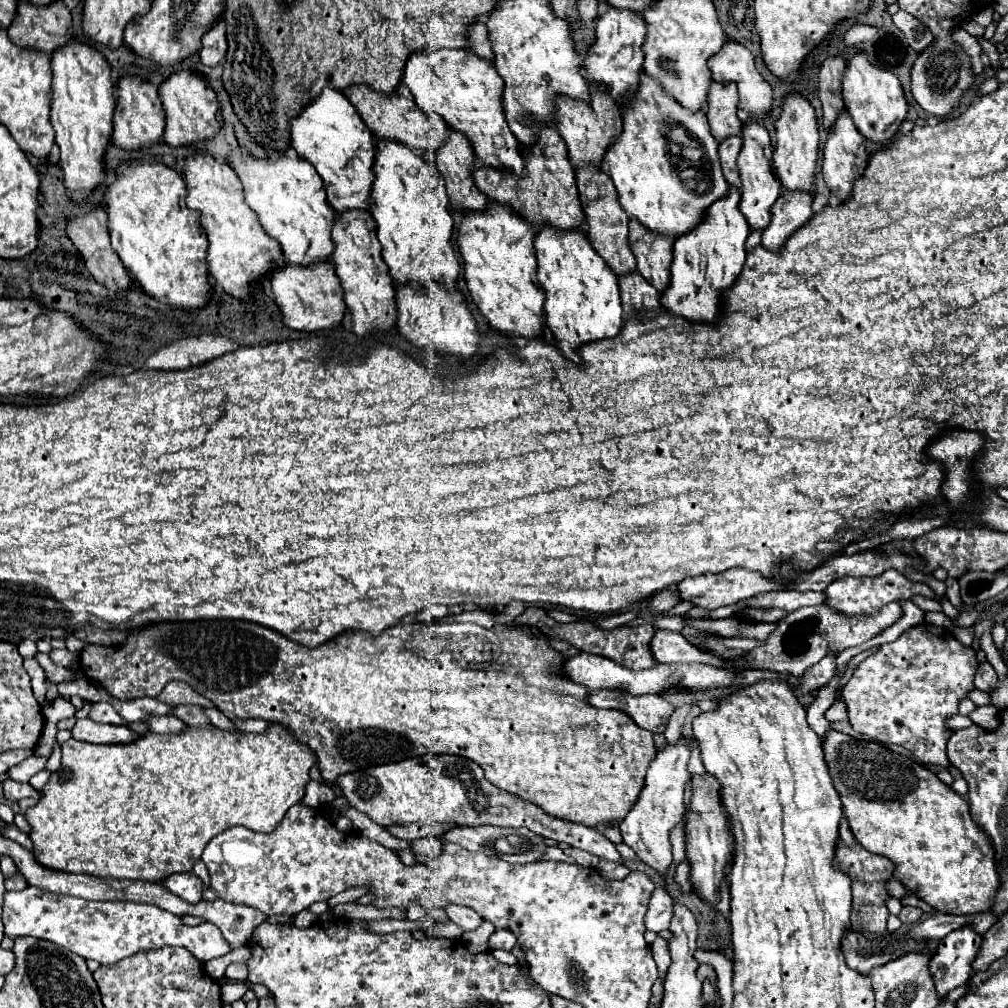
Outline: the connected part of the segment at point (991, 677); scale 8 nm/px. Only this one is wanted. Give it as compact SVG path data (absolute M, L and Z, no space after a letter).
M980 662L980 664L978 664L978 670L976 670L976 676L974 676L974 686L976 686L978 690L990 692L990 690L994 688L996 680L998 680L998 678L996 678L996 672L994 672L992 664Z

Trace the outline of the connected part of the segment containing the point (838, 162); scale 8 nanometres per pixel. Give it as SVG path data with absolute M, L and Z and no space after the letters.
M842 112L840 118L836 120L834 128L828 132L828 142L824 148L824 164L822 164L822 176L828 184L828 188L834 190L834 194L840 202L846 202L852 198L852 184L854 184L854 180L858 180L864 174L866 164L868 164L868 152L864 146L864 138L856 130L852 118L846 112Z

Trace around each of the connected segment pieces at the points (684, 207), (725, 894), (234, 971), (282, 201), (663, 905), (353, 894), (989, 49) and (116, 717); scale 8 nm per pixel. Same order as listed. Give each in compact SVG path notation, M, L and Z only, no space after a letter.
M640 76L640 90L622 114L622 136L608 148L604 170L608 170L626 214L658 236L680 238L694 230L706 210L728 196L728 182L720 170L718 142L710 134L704 112L690 112L670 98L658 80Z
M726 880L726 882L722 882L722 898L718 900L718 906L714 906L718 912L722 912L722 914L728 914L730 912L730 892L728 892L728 886L730 882Z
M232 962L226 968L226 978L236 978L236 980L246 980L246 964L242 962Z
M240 146L236 148L236 152L232 152L230 160L232 160L234 172L238 174L242 186L244 186L246 204L252 210L256 210L260 224L266 230L266 234L270 234L274 240L280 242L286 262L298 264L298 266L310 266L310 264L330 260L330 254L334 252L334 242L330 240L330 232L334 226L336 212L332 210L332 206L326 200L326 190L324 190L322 178L318 176L314 166L310 166L310 162L306 162L306 160L288 160L286 154L280 154L278 160L274 160L274 162L254 160Z
M656 888L650 904L648 904L648 912L646 912L646 930L652 932L662 932L668 930L670 926L670 918L672 918L672 902L670 902L670 894L666 894L664 888Z
M366 886L350 888L328 900L329 909L340 903L348 903L358 900L361 896L367 894Z
M978 38L980 40L980 44L982 44L982 50L986 52L986 56L990 58L990 66L994 68L994 70L998 70L1000 68L1000 64L998 64L998 60L1000 60L1000 54L998 54L998 50L996 50L996 46L992 44L992 42L988 42L988 40L984 40L984 38Z
M96 702L92 704L90 710L90 720L98 722L98 724L114 724L114 726L126 726L126 720L114 710L114 706L110 702Z

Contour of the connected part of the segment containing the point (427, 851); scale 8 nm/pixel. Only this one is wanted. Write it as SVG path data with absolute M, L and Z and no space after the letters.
M427 837L413 840L410 842L414 852L430 856L430 858L437 858L442 853L441 842L436 839L429 839Z

